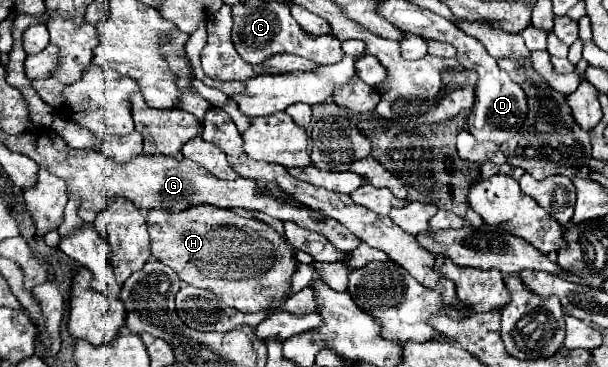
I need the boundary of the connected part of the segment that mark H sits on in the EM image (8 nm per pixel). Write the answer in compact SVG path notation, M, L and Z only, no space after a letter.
M210 204L188 206L178 214L172 214L166 208L152 208L146 212L146 222L152 240L152 254L170 266L186 284L214 292L220 300L240 312L254 312L254 306L266 308L274 298L286 296L290 278L296 270L296 260L286 238L268 224L238 216L228 208L210 208Z

